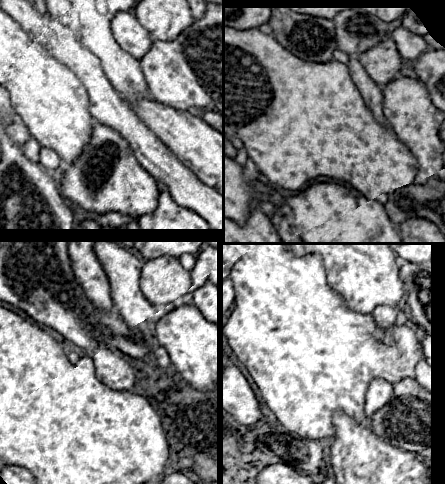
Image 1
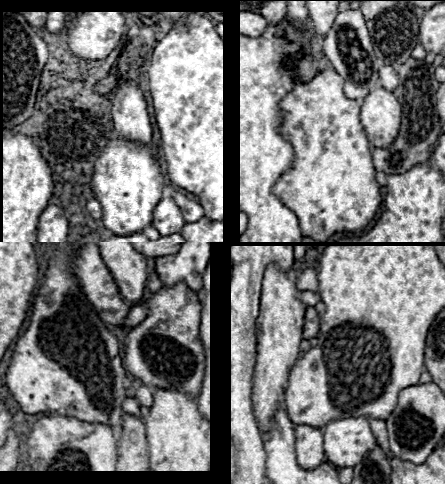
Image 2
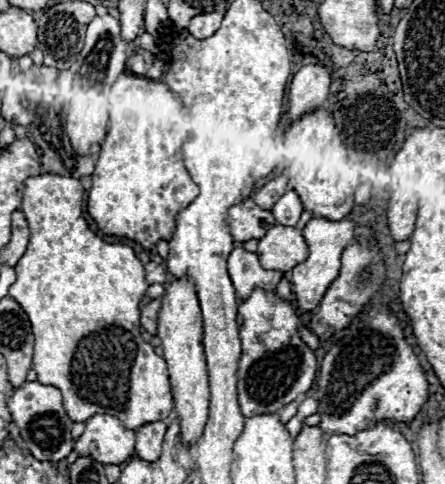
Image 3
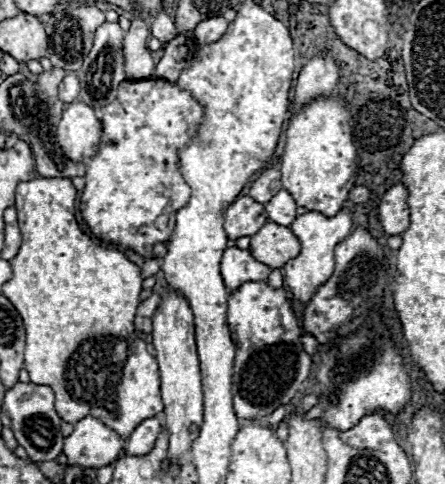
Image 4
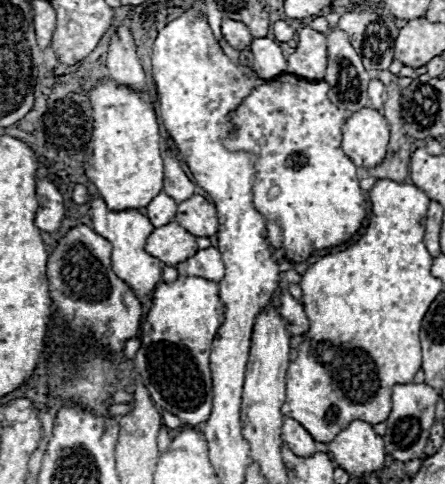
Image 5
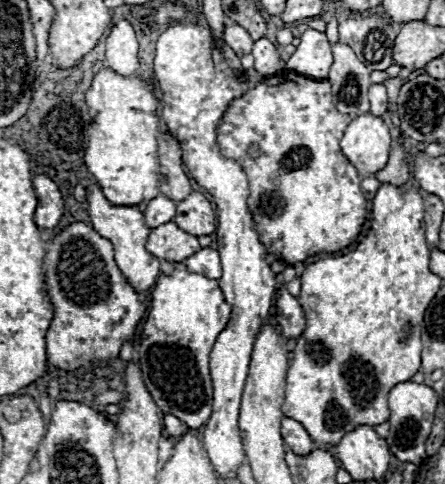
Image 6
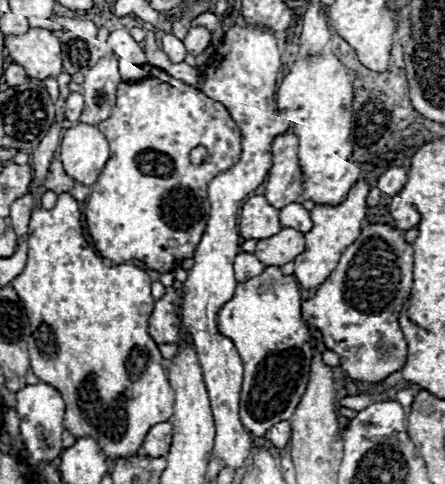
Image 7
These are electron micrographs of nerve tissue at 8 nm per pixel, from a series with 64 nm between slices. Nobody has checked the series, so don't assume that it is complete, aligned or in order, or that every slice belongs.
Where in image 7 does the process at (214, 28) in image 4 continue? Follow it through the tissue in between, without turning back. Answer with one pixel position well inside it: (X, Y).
(198, 41)

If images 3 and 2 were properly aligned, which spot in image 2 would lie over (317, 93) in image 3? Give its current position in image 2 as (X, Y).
(123, 106)

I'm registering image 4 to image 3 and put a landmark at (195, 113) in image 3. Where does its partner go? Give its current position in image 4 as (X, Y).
(203, 110)

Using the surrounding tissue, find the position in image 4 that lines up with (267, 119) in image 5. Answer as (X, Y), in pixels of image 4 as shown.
(177, 119)

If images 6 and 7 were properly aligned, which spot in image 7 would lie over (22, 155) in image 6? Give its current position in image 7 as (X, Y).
(414, 151)

